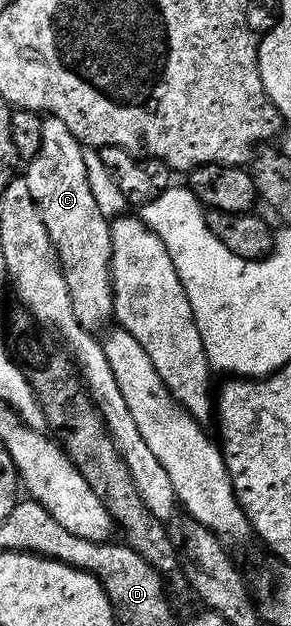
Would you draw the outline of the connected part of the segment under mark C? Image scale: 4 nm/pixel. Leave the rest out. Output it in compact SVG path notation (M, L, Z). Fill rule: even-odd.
M46 116L42 129L43 147L37 158L28 162L29 174L24 174L23 180L29 185L31 199L37 204L47 235L51 235L79 323L90 331L104 330L114 320L113 274L109 272L113 262L111 221L105 218L97 202L94 182L87 179L87 163L83 163L85 149L75 135L71 135L67 123Z

